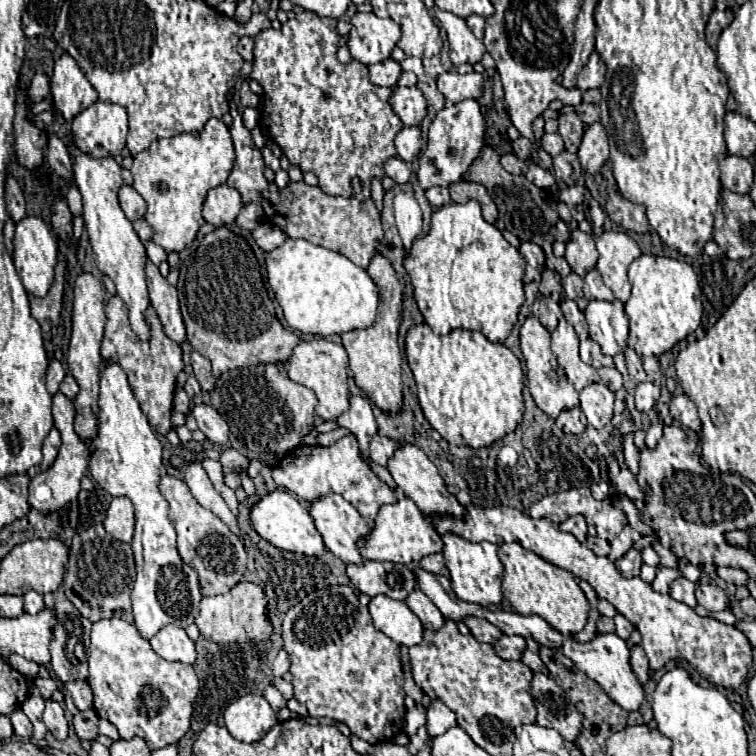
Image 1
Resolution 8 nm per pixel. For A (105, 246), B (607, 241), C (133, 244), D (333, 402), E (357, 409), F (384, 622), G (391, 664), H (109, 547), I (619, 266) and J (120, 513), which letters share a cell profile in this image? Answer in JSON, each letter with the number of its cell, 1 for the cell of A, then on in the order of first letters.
{"A":1,"B":2,"C":1,"D":3,"E":4,"F":5,"G":6,"H":7,"I":2,"J":8}

